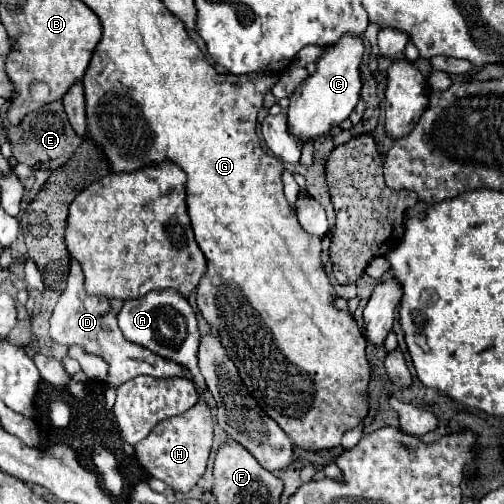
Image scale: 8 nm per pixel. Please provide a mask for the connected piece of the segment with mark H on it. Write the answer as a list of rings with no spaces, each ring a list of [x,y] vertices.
[[[199,397],[199,403],[191,407],[191,411],[187,411],[185,415],[175,415],[159,423],[159,427],[155,427],[151,435],[147,435],[147,439],[135,445],[135,453],[139,463],[149,471],[151,477],[165,481],[175,491],[189,491],[205,473],[211,443],[213,443],[211,407],[207,405],[205,397]]]

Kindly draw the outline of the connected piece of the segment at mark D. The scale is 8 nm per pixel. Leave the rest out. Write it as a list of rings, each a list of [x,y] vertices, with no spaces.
[[[71,261],[71,271],[67,279],[67,287],[61,293],[53,315],[51,315],[51,327],[49,327],[49,337],[55,343],[61,343],[65,347],[79,345],[83,351],[89,351],[91,355],[99,355],[107,361],[109,365],[109,380],[106,380],[107,387],[117,389],[117,385],[125,383],[127,379],[133,379],[137,375],[151,375],[151,377],[175,377],[183,375],[181,367],[173,363],[171,359],[161,359],[159,355],[143,349],[141,345],[135,345],[127,339],[123,339],[119,327],[117,327],[117,317],[111,311],[111,305],[103,297],[93,297],[87,295],[83,289],[83,273],[77,261]]]

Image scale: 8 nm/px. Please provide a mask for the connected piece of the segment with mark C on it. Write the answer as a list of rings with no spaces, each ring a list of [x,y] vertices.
[[[345,35],[339,43],[327,47],[327,53],[323,53],[317,61],[317,71],[311,73],[291,95],[291,103],[287,107],[287,125],[291,135],[295,135],[301,143],[327,137],[333,127],[341,125],[351,115],[361,91],[359,63],[363,51],[365,47],[361,43],[361,37]]]

